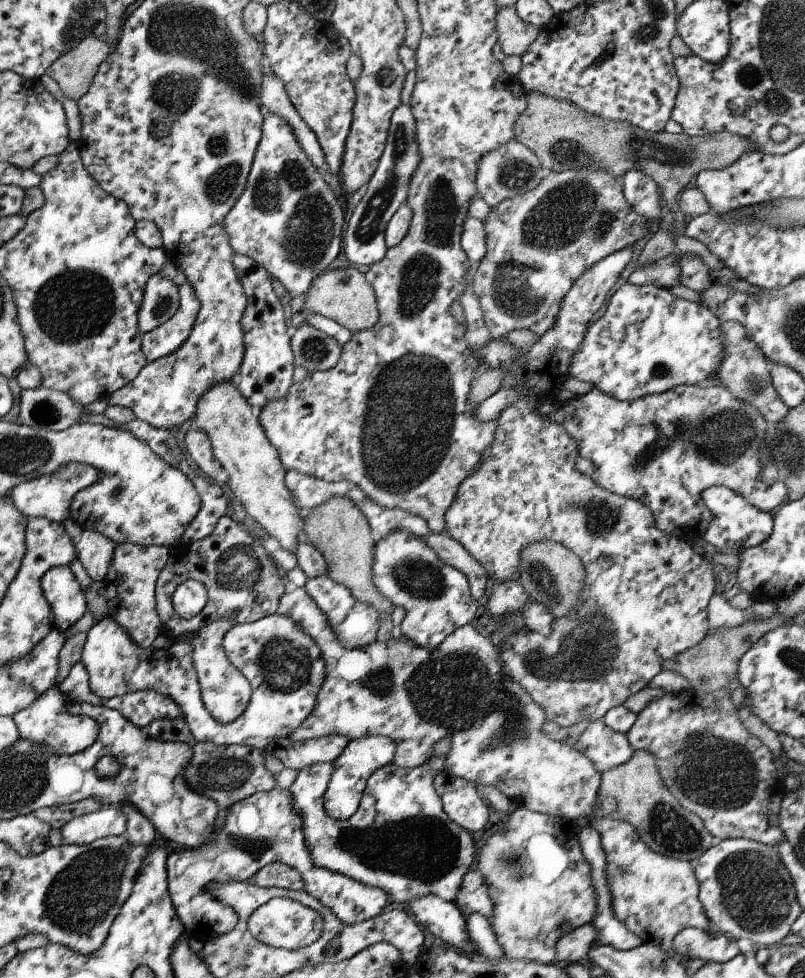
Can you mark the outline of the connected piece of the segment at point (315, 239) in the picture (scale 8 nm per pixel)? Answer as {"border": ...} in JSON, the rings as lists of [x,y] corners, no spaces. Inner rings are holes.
{"border":[[[264,113],[263,127],[264,144],[260,144],[260,152],[255,152],[256,164],[251,166],[252,184],[248,184],[248,192],[243,192],[228,212],[224,224],[236,254],[249,256],[263,265],[268,274],[278,278],[292,296],[300,296],[338,256],[342,242],[338,236],[342,234],[344,214],[332,188],[322,180],[287,121],[281,116]]]}

